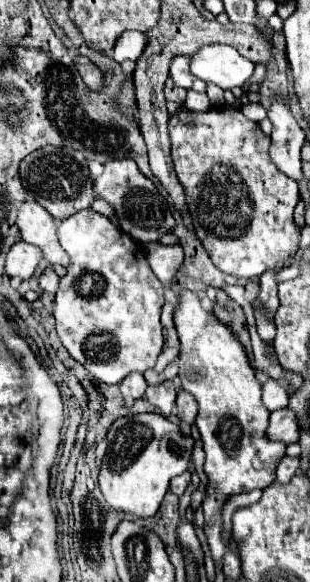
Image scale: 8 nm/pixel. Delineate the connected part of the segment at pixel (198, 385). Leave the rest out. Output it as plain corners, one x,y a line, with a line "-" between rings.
190,290
180,292
178,306
174,310
174,324
180,338
178,378
182,390
190,392
198,402
196,426
200,430
206,452
204,472
212,486
202,504
206,516
204,532
214,562
222,566
226,544
220,538
220,508
224,504
224,498
240,492
250,492
254,488
270,486
274,482
274,472
280,458
284,456
286,446
270,444
270,440
266,440
264,436
270,412
260,400
262,388
254,378
254,370
248,362
244,346
234,336
230,326
218,320
214,312
204,310
200,298

